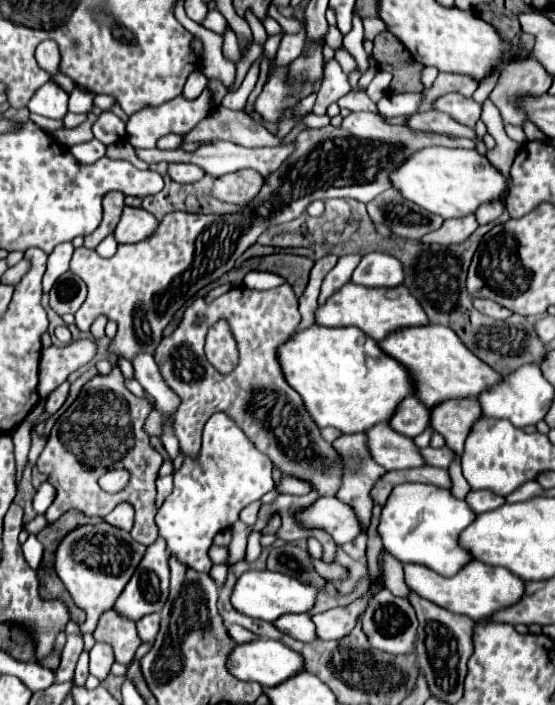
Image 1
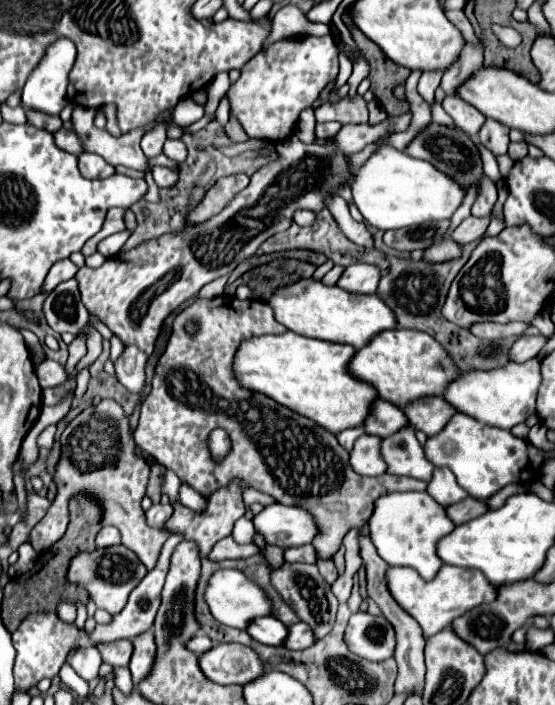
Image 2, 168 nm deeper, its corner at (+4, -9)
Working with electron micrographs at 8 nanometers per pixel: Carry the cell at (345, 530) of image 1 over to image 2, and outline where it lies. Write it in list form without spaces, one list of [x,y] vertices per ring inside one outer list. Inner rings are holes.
[[[284,504],[266,506],[260,514],[254,516],[254,526],[258,532],[262,532],[268,544],[282,550],[290,546],[312,544],[320,532],[310,512]]]

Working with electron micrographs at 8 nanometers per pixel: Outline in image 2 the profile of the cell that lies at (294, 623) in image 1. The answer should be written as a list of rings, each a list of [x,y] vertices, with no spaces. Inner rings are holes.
[[[264,616],[260,620],[254,620],[254,624],[250,624],[250,630],[246,632],[254,640],[268,646],[282,646],[288,638],[288,628],[274,616]]]

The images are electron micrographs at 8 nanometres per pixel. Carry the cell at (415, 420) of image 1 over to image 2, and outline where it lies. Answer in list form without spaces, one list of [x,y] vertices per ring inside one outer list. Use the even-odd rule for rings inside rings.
[[[378,400],[378,404],[374,404],[374,412],[370,412],[370,420],[366,420],[364,424],[364,430],[368,434],[388,438],[406,426],[408,426],[408,418],[402,408],[386,400]]]

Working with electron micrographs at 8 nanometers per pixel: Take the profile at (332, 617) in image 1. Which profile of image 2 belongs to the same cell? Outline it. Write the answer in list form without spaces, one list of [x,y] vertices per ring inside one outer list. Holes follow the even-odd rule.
[[[298,622],[298,624],[290,626],[290,640],[286,640],[284,646],[290,648],[290,650],[306,650],[306,648],[310,648],[314,642],[316,642],[314,630],[312,630],[308,624]]]

